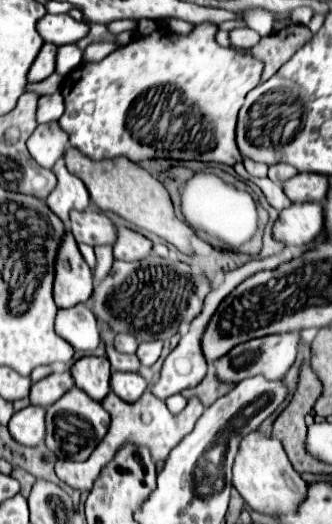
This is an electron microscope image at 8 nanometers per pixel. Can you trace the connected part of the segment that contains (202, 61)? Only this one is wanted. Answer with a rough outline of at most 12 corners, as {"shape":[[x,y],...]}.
{"shape":[[156,29],[64,77],[92,161],[234,165],[264,63]]}

